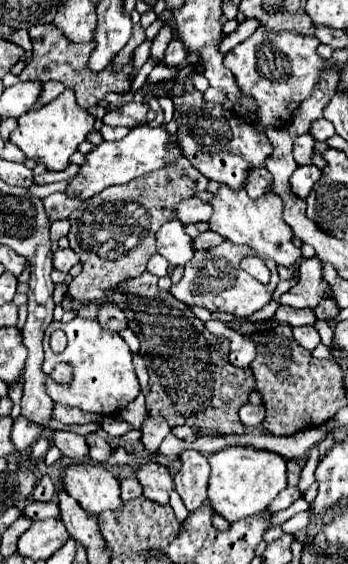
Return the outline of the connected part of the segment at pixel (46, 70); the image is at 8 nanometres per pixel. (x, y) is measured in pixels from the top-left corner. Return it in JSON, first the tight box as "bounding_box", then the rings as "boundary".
{"bounding_box":[19,23,93,109],"boundary":[[[51,23],[49,25],[35,25],[29,29],[29,33],[31,33],[31,41],[33,41],[33,59],[21,71],[19,79],[21,81],[31,81],[31,79],[59,81],[67,89],[75,91],[79,107],[89,109],[91,101],[93,101],[93,77],[91,77],[91,69],[87,69],[87,57],[91,53],[93,41],[83,43],[83,45],[75,45],[73,41],[67,41]]]}

